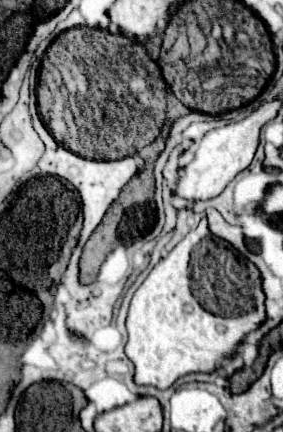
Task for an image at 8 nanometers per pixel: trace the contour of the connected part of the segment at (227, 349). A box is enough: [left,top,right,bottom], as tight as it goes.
[124,221,266,389]

